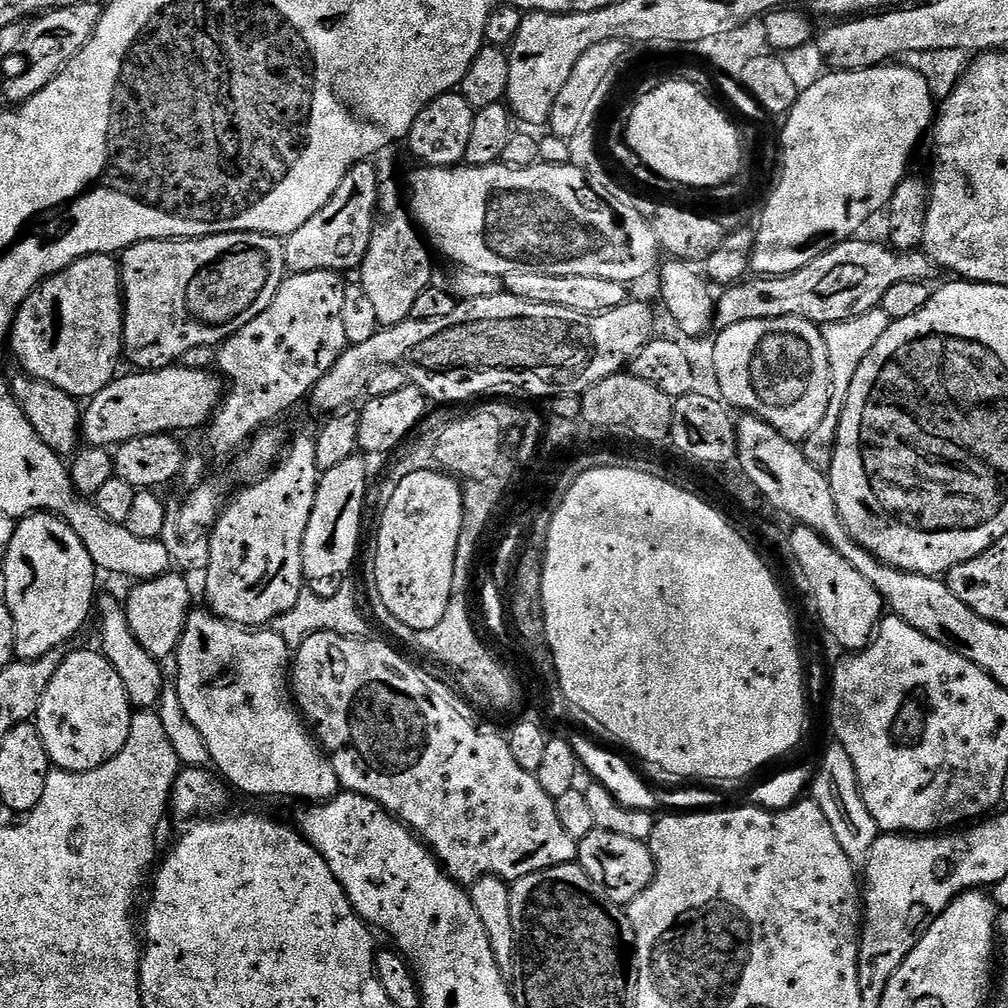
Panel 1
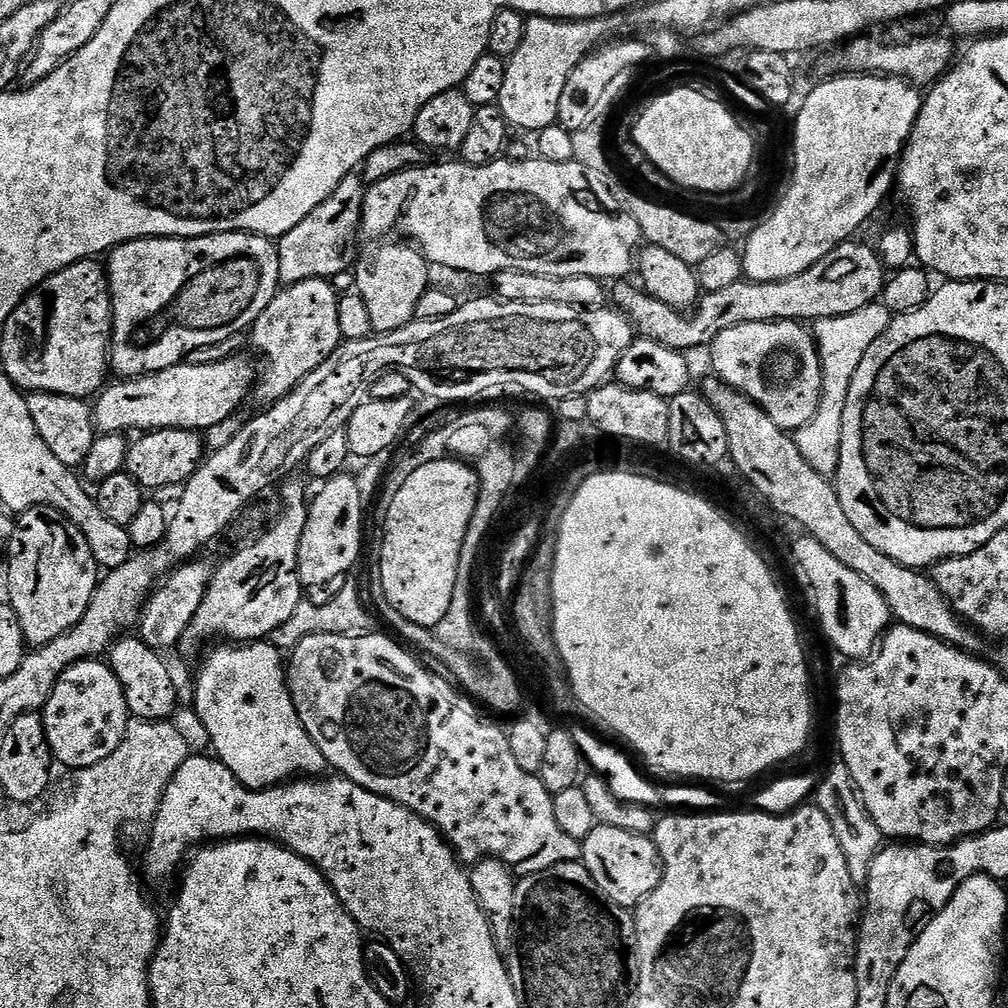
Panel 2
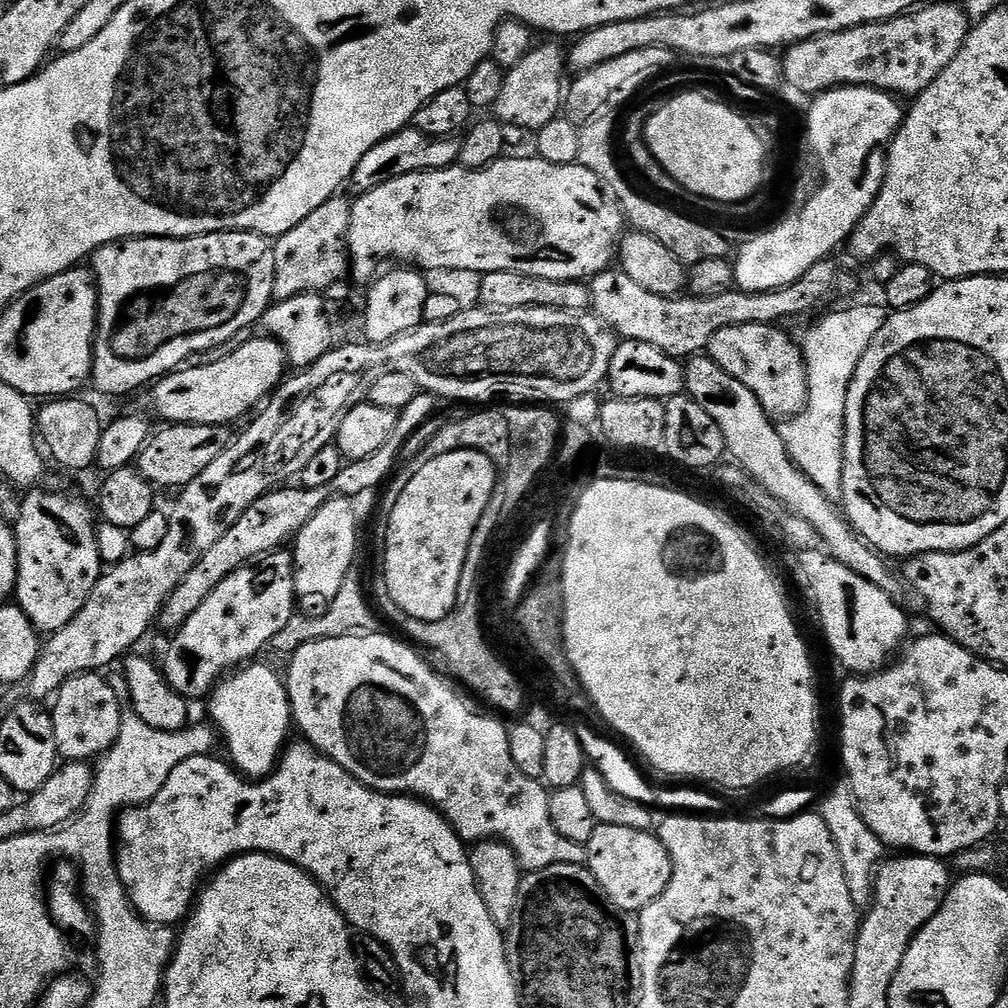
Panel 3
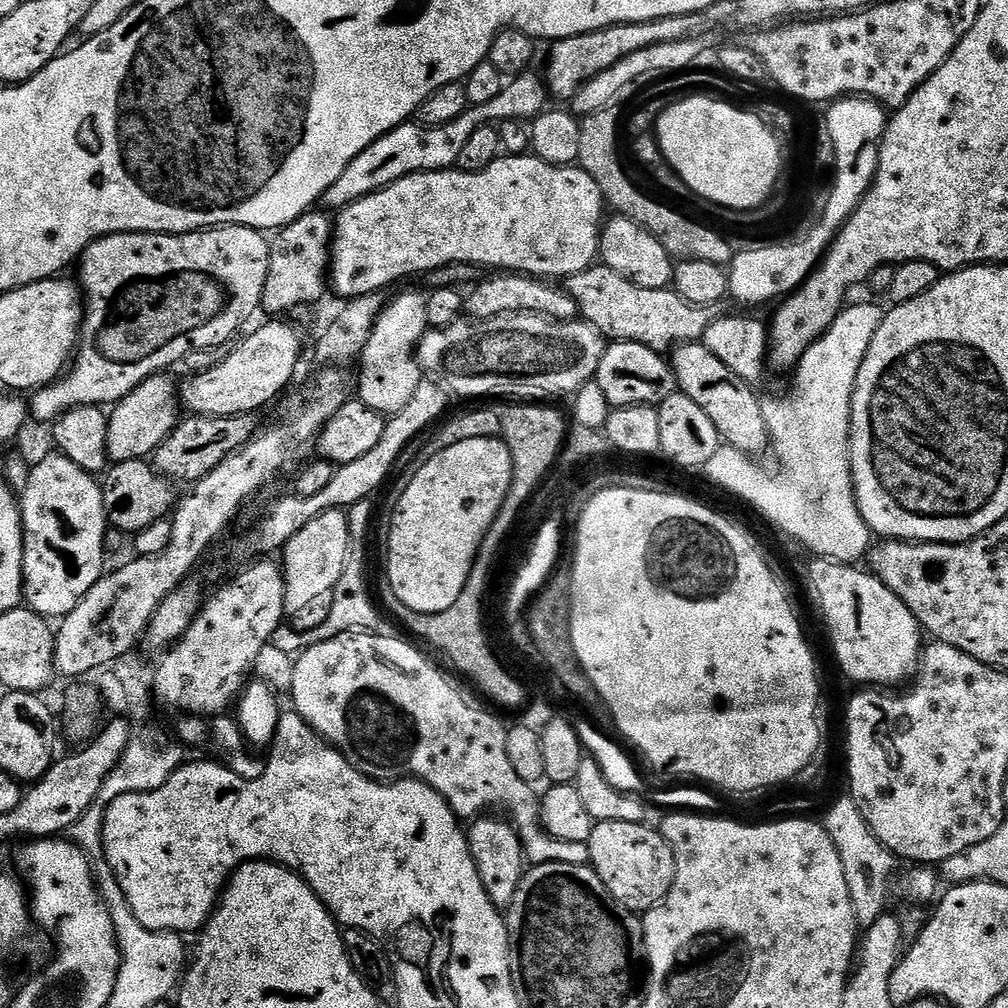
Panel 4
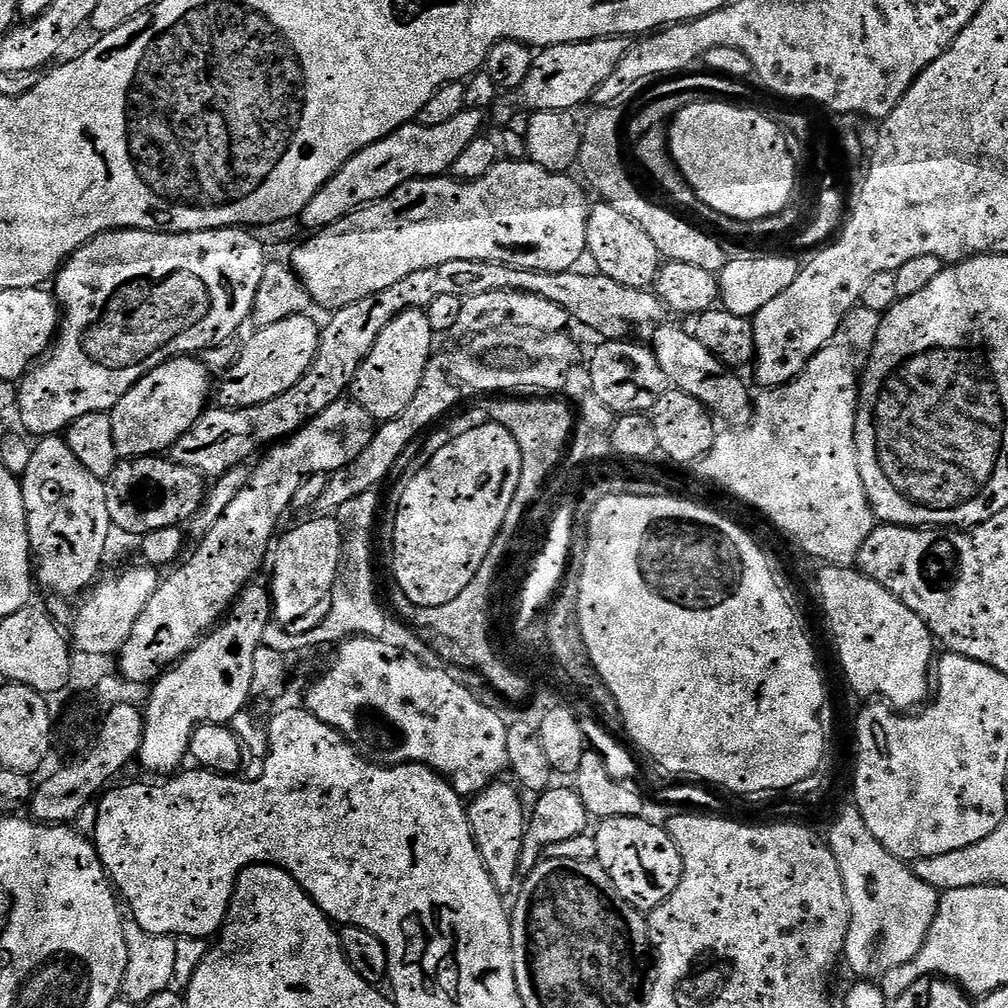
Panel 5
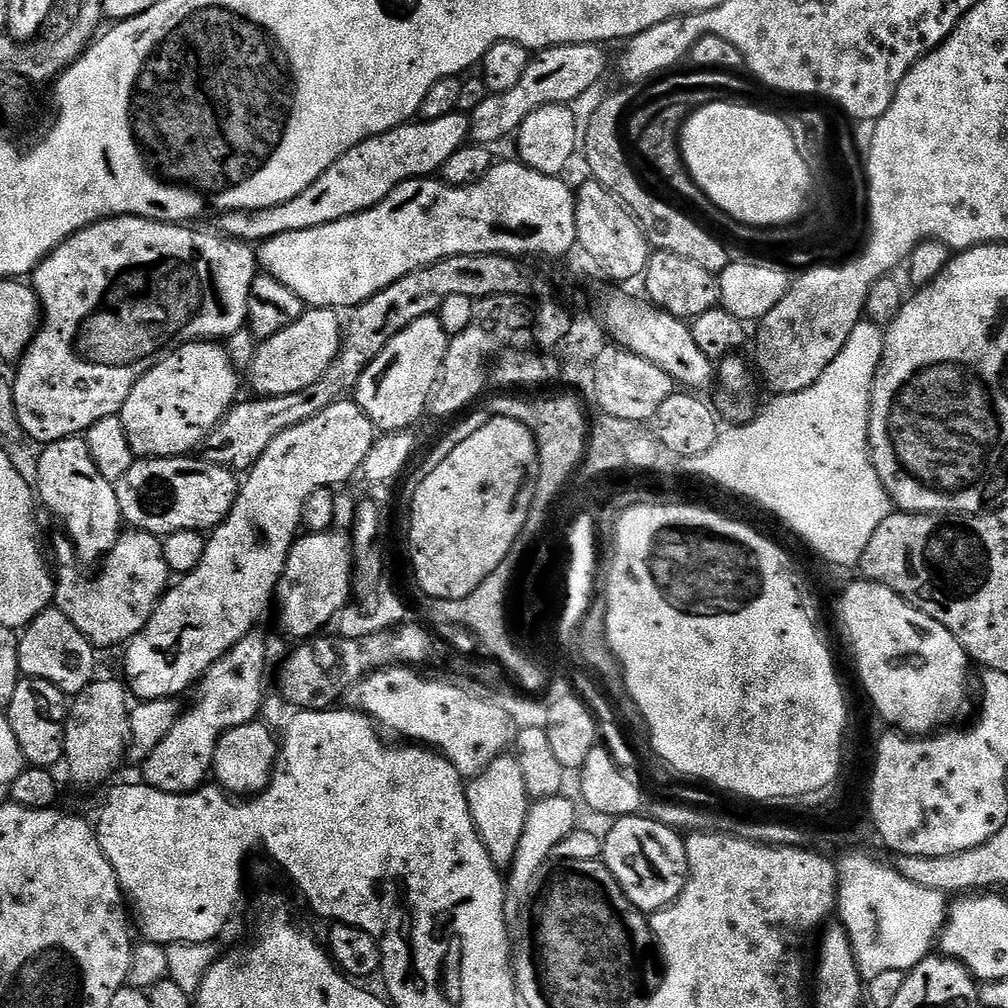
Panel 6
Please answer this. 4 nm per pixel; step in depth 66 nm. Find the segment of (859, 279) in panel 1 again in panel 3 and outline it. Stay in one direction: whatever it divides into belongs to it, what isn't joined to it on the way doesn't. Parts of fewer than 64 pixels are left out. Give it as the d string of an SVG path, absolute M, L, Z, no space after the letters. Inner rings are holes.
M835 259L819 260L798 282L794 282L785 288L778 290L766 290L765 292L741 292L733 286L726 294L714 294L713 296L694 296L681 294L679 296L663 296L662 294L650 294L650 290L642 290L630 274L620 271L619 267L610 266L606 271L591 277L590 291L592 293L591 311L599 316L603 324L608 325L616 333L620 340L633 340L634 342L646 342L646 346L658 346L662 354L681 362L689 358L701 355L707 349L710 338L718 334L718 330L726 330L730 326L746 326L747 324L774 324L779 325L780 320L788 320L791 316L798 316L802 312L808 312L827 300L836 300L843 292L852 288L852 276L840 264L835 264Z

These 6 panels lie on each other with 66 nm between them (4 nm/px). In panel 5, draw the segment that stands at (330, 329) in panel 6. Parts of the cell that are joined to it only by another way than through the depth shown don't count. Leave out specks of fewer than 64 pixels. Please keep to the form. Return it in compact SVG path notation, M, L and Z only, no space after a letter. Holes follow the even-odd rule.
M311 315L291 316L274 326L256 328L253 336L243 341L240 354L227 372L223 373L221 382L215 389L214 396L221 408L249 408L278 394L286 394L308 373L320 345L321 325L311 320Z

